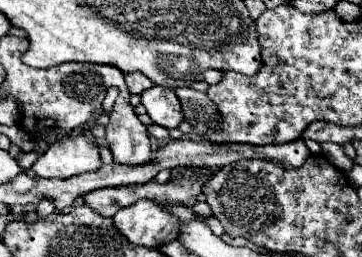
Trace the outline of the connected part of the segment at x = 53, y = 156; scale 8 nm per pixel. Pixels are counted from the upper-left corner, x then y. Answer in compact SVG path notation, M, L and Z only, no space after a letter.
M78 136L52 144L38 156L32 170L38 178L70 178L74 174L98 170L100 166L102 160L98 148L84 136Z

